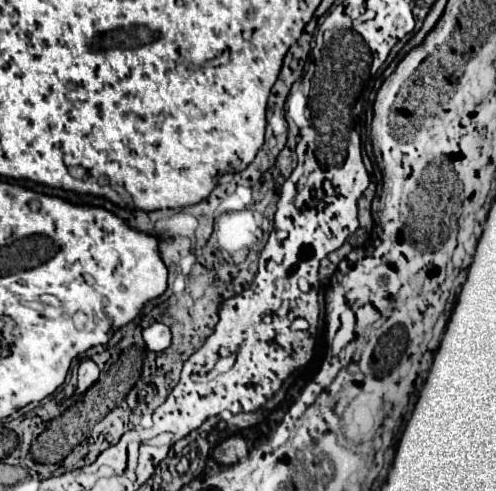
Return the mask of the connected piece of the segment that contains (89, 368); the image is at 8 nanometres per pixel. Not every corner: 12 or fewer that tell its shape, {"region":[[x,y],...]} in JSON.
{"region":[[82,360],[78,368],[78,390],[84,394],[98,380],[98,366]]}

